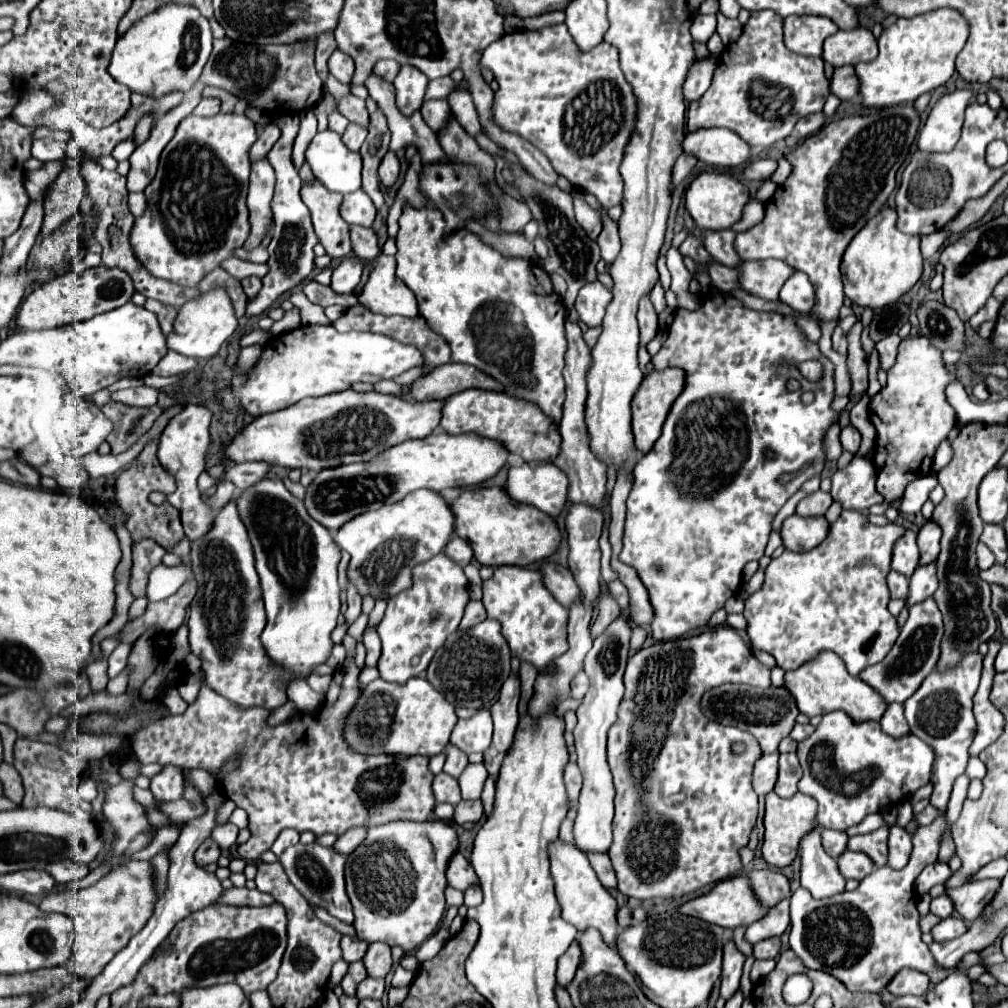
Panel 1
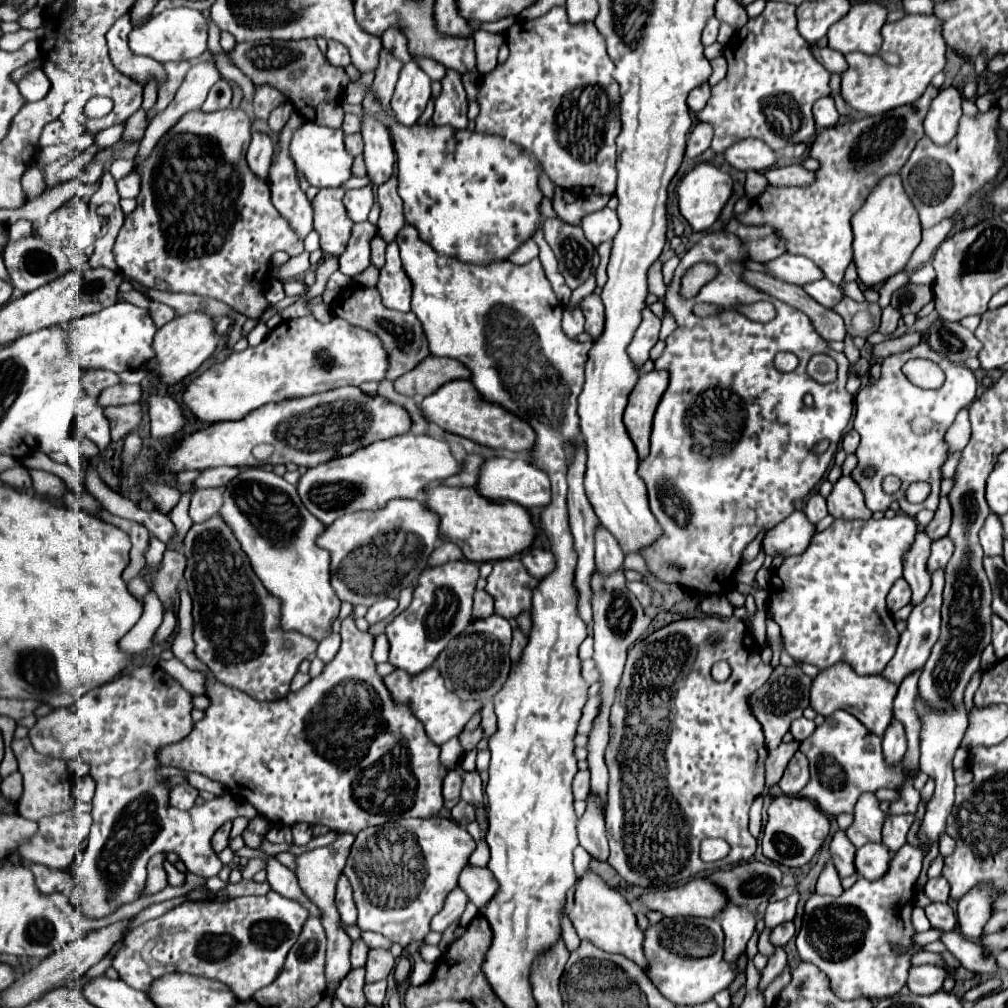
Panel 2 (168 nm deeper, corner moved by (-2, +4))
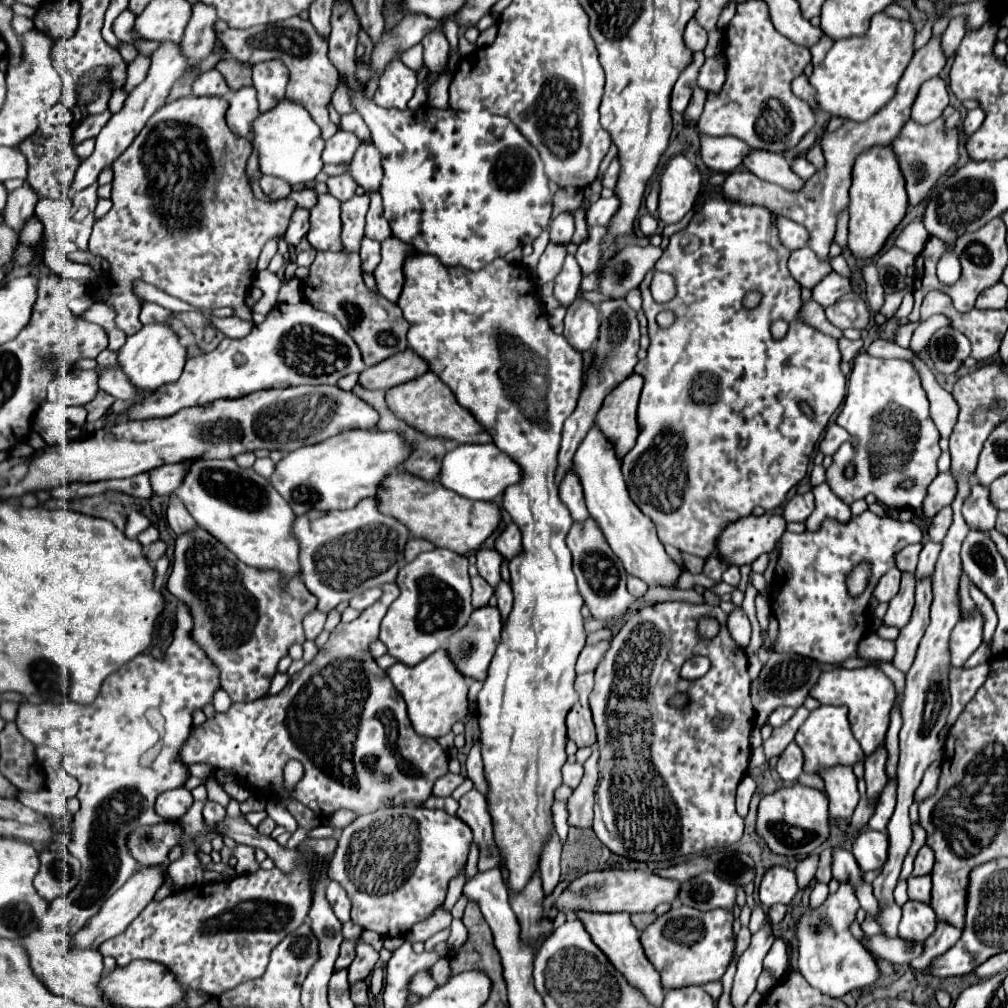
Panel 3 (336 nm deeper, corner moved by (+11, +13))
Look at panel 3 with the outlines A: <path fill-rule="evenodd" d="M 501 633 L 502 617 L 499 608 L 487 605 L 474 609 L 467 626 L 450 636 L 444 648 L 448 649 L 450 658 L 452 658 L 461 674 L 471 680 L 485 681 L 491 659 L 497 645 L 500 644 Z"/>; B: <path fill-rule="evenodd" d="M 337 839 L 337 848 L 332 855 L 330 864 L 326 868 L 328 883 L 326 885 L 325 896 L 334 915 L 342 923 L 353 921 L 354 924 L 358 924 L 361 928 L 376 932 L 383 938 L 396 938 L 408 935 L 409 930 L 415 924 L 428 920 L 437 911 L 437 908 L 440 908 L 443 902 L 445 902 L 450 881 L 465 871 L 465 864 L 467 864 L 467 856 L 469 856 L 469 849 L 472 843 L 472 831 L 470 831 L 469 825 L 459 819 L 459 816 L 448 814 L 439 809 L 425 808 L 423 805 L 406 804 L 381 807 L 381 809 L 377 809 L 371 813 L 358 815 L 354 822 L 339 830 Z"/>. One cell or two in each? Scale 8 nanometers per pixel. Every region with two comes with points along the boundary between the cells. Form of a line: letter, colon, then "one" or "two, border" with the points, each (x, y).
A: one
B: two, border (328, 881), (334, 880), (344, 890), (350, 900), (349, 917), (351, 920)

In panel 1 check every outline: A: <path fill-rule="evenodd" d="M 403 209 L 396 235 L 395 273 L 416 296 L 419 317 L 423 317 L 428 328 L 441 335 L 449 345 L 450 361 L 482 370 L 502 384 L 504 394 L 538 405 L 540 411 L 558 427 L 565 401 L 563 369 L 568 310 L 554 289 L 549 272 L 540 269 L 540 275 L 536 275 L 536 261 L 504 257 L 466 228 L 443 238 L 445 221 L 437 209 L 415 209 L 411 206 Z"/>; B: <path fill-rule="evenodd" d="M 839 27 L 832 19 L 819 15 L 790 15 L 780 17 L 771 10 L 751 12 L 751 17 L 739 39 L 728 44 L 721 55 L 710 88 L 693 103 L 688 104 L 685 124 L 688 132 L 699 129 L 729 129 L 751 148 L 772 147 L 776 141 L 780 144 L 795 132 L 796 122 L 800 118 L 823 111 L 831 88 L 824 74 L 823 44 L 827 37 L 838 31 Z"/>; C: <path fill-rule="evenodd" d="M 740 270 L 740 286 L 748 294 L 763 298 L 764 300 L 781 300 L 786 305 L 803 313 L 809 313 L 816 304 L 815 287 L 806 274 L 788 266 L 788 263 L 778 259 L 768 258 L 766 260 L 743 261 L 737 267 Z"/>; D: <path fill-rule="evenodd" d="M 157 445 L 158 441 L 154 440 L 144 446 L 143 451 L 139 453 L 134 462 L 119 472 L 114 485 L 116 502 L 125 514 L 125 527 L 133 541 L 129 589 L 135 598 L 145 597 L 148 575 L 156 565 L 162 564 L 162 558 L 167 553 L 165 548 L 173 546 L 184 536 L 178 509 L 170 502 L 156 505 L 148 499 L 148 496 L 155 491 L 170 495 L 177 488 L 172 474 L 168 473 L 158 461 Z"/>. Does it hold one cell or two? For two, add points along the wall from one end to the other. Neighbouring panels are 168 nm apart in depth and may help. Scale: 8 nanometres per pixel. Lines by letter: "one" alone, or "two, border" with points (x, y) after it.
A: one
B: two, border (784, 18), (782, 39), (785, 45), (798, 54), (821, 56)
C: two, border (795, 270), (781, 286), (778, 294), (779, 299)
D: two, border (133, 542), (141, 537), (149, 537), (164, 548)

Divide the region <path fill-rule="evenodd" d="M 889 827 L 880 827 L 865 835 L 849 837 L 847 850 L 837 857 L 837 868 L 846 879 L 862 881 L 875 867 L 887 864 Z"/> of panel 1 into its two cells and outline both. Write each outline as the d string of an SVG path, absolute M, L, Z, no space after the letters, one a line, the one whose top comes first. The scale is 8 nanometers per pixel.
M880 827L875 831L870 831L865 835L856 835L849 837L847 850L863 851L866 853L877 867L882 867L887 864L888 856L888 834L889 827Z
M846 850L840 857L837 857L837 868L839 868L841 876L848 880L862 881L874 871L876 866L863 851Z

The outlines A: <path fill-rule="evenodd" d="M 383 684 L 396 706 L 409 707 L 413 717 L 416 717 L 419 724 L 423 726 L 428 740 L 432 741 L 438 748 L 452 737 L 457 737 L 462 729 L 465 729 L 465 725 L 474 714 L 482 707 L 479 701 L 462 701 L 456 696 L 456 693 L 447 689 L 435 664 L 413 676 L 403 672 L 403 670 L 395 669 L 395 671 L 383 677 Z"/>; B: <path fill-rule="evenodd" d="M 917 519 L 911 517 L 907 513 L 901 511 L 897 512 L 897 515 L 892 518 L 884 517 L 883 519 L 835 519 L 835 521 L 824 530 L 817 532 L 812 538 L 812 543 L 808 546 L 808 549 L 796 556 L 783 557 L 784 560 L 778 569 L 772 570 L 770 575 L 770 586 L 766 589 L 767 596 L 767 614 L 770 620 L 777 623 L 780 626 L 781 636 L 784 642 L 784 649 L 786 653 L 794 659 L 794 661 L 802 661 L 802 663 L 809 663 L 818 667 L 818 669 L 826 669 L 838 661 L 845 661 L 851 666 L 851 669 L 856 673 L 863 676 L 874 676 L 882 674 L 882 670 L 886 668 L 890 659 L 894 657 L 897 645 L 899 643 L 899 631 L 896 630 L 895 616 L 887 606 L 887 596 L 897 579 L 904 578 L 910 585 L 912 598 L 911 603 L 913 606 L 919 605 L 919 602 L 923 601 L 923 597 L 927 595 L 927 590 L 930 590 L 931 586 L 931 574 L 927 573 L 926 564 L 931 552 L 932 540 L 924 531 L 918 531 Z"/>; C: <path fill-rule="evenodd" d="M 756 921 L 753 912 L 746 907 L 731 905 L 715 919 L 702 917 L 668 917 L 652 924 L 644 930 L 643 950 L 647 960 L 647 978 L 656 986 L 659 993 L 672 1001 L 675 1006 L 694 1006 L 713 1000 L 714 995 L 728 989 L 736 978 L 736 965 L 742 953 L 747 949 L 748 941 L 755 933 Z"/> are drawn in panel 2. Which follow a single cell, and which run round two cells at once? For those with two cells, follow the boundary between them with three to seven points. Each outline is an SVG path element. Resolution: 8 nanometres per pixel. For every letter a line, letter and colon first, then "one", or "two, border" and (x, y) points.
A: one
B: two, border (918, 531), (902, 555), (903, 577)
C: two, border (717, 918), (716, 920), (724, 935), (722, 955), (735, 967)

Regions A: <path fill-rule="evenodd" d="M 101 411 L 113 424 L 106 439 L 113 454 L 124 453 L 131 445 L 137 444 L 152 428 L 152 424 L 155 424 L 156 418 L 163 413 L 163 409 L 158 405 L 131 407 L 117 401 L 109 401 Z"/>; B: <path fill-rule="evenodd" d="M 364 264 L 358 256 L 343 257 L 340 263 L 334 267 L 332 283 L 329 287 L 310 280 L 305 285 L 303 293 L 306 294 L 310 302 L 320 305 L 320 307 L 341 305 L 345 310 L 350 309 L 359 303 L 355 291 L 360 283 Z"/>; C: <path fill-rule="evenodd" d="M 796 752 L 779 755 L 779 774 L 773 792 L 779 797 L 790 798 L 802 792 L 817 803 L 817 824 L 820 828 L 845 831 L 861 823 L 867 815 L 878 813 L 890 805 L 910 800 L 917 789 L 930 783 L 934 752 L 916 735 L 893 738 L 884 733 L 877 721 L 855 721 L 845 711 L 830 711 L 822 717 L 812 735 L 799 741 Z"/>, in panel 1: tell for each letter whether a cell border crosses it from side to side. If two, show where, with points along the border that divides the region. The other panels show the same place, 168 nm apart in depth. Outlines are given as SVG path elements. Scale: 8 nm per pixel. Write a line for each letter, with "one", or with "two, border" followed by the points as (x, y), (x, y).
A: one
B: two, border (329, 287), (340, 293), (354, 293)
C: two, border (796, 752), (802, 772), (802, 776), (797, 784), (799, 791)

